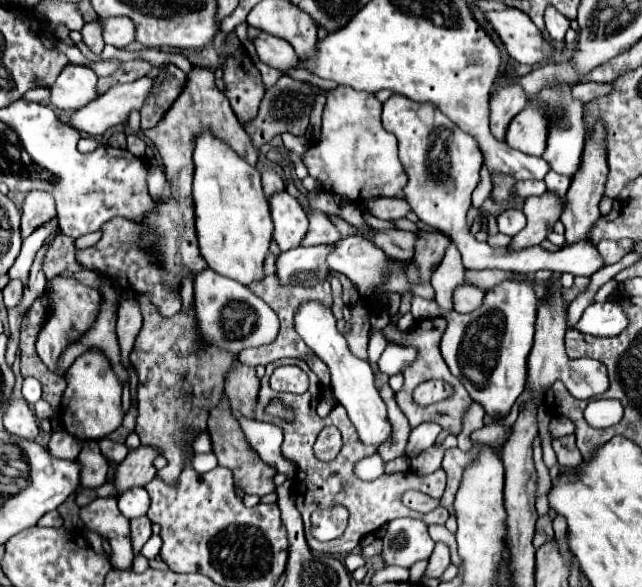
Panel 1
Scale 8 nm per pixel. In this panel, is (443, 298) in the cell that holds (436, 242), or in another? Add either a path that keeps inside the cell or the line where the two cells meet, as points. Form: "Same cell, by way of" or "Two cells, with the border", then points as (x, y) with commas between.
Two cells, with the border (440, 262), (442, 262), (446, 249), (448, 248), (448, 245), (451, 242)

